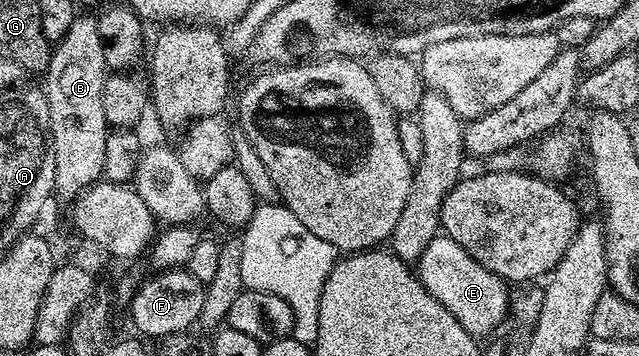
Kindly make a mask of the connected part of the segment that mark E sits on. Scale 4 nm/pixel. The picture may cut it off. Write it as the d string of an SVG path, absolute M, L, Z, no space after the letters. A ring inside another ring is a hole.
M439 234L424 246L424 254L420 254L416 262L416 275L428 294L444 305L448 314L452 314L472 337L489 337L508 315L512 292L509 292L507 281L472 259L468 250L450 236Z

